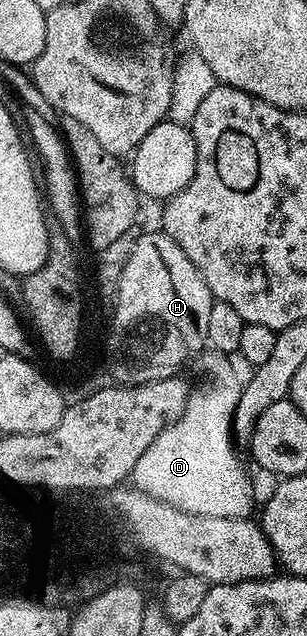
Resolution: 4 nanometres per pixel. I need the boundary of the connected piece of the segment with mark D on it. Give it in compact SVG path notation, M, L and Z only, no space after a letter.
M214 350L202 353L198 361L199 368L208 376L200 388L196 387L187 399L185 410L170 424L157 438L153 438L153 444L141 458L137 458L137 466L131 472L130 483L138 491L149 494L169 506L173 506L182 512L189 514L205 514L213 518L233 518L234 520L246 520L251 513L251 484L239 465L239 456L235 453L236 441L231 435L231 423L237 406L237 398L241 387L241 380L235 377L231 364L226 355Z

